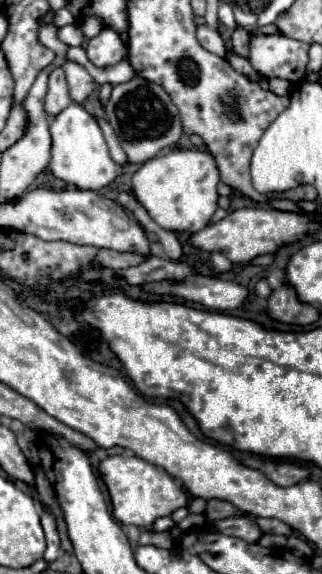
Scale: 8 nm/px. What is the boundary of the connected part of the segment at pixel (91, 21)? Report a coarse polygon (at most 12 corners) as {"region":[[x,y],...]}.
{"region":[[87,16],[81,22],[85,38],[93,38],[103,30],[97,16]]}

